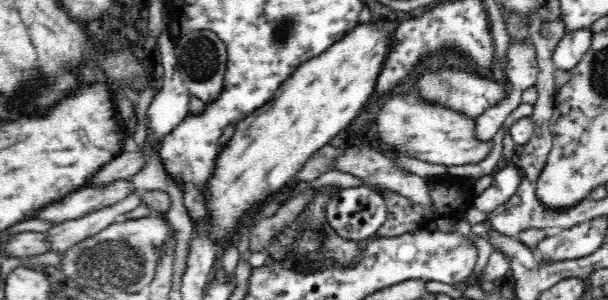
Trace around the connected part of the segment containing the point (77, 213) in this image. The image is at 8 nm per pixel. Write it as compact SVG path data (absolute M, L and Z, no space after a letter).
M131 176L116 178L108 184L86 186L78 192L68 194L64 200L43 208L37 214L37 218L44 218L44 220L50 220L50 222L82 218L86 214L100 210L100 208L116 204L132 192L135 192L135 186L131 182Z

